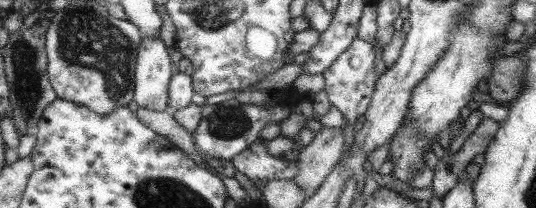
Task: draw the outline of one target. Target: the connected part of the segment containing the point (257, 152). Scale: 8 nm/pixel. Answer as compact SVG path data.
M262 139L254 140L247 148L235 155L230 163L236 171L240 171L250 183L262 192L267 181L273 179L293 179L297 175L297 159L283 160L266 152Z

